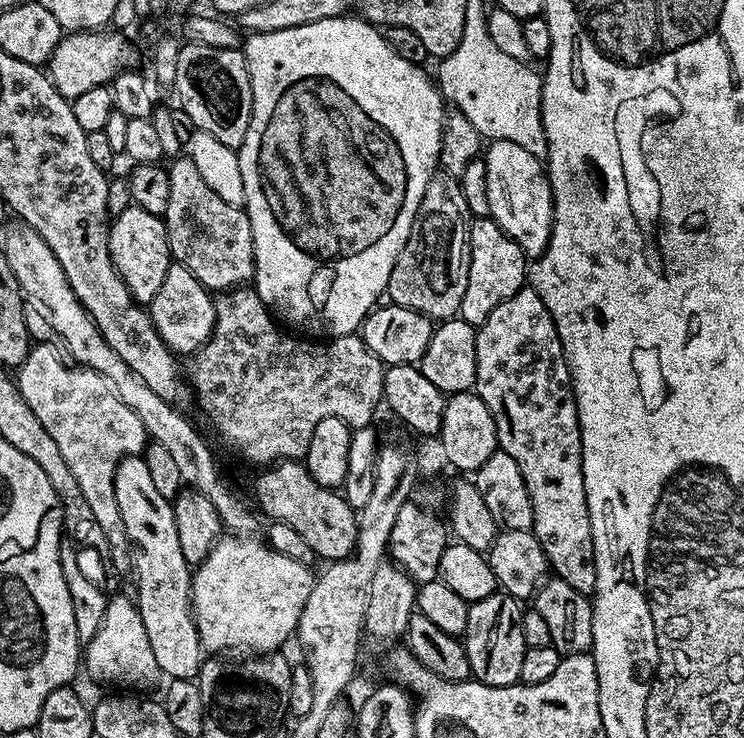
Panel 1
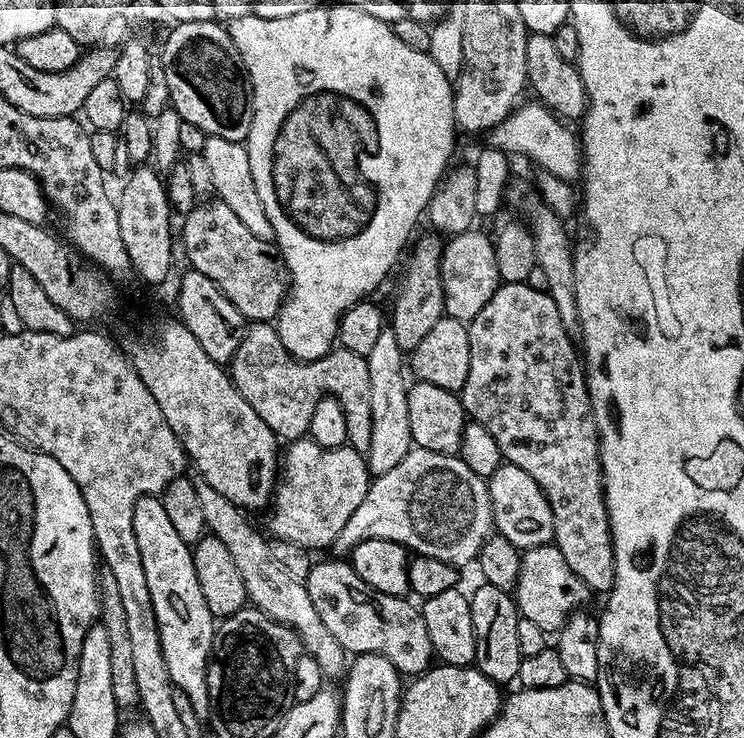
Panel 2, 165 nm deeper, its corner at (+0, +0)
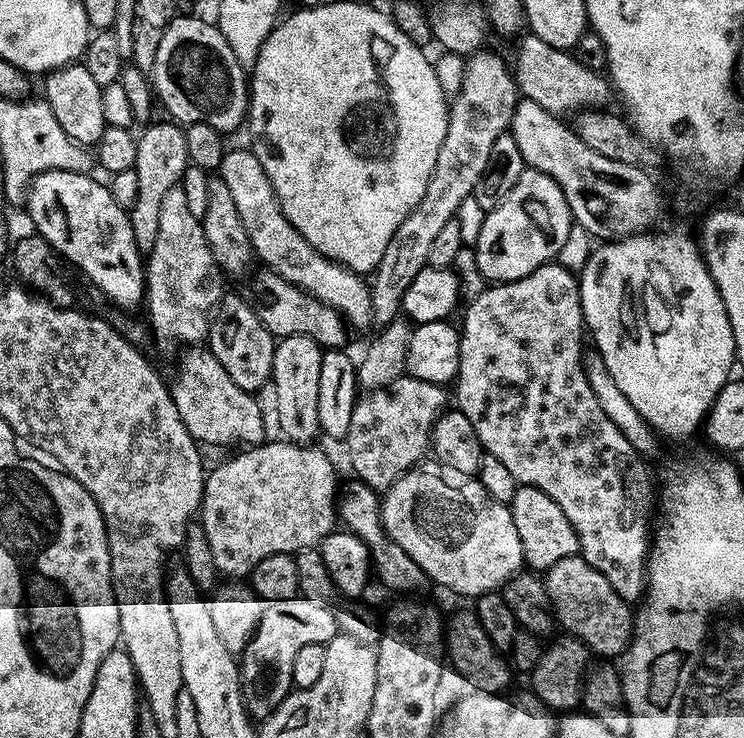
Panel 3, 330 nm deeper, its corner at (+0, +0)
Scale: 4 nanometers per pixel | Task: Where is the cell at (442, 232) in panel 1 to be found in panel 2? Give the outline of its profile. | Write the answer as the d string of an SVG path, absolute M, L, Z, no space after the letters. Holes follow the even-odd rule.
M431 235L424 236L417 244L415 241L411 245L407 253L408 269L400 280L400 290L396 294L396 305L392 308L392 316L390 312L390 331L394 334L400 349L406 354L410 354L414 346L418 346L418 342L426 338L426 333L445 316L440 273L445 241L439 235Z

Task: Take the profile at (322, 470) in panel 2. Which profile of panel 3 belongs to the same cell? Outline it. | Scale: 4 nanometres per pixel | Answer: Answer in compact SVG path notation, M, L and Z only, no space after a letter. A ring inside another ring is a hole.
M283 438L271 440L237 451L240 452L237 456L222 461L213 472L211 469L207 473L198 523L205 530L210 551L214 554L214 566L221 577L251 577L254 566L272 552L299 554L315 549L337 527L338 479L331 458L312 444L294 444Z

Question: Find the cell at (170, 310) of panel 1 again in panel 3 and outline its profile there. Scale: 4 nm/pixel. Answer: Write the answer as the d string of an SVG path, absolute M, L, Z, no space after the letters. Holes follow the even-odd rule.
M225 295L216 305L216 311L212 314L212 325L208 327L206 347L214 354L214 358L218 358L218 362L222 362L226 374L230 374L230 378L234 378L234 382L238 382L242 390L256 394L259 393L259 388L269 387L276 340L270 330L262 326L251 303L241 296Z

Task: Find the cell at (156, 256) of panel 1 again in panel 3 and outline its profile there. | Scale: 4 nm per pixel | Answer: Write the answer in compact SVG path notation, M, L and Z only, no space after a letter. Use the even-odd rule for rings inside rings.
M175 122L156 123L149 123L141 131L145 132L136 136L138 158L135 170L138 176L138 194L128 212L128 217L134 230L134 242L142 254L154 250L154 238L158 238L158 213L162 210L162 198L166 190L177 187L183 181L184 172L189 166L184 128Z

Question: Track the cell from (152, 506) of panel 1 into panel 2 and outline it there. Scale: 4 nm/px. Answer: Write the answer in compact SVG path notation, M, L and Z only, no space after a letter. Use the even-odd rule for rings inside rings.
M143 496L134 504L134 542L138 542L138 554L142 554L142 570L146 570L146 586L150 589L150 602L158 622L158 638L162 642L162 658L166 658L166 670L170 670L172 687L190 698L190 706L194 706L194 714L198 714L200 721L207 721L210 716L208 661L212 655L217 625L210 614L210 606L206 606L206 598L202 598L198 574L194 574L192 548L174 530L160 496Z

